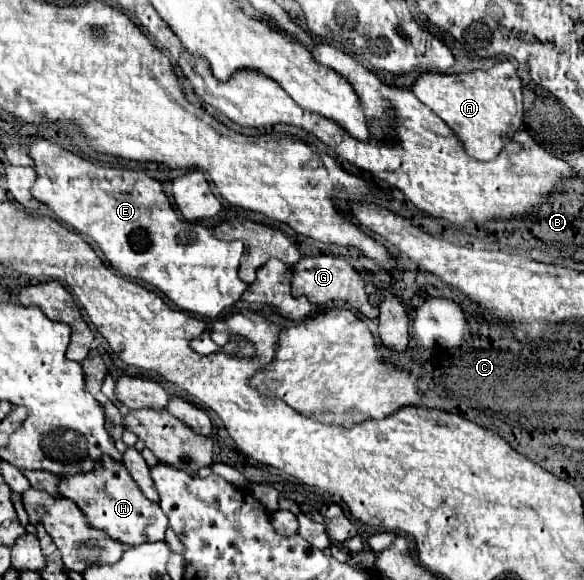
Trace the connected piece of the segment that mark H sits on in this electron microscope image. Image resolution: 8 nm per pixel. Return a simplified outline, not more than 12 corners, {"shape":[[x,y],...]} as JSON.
{"shape":[[106,455],[58,489],[124,545],[164,539],[168,519]]}

